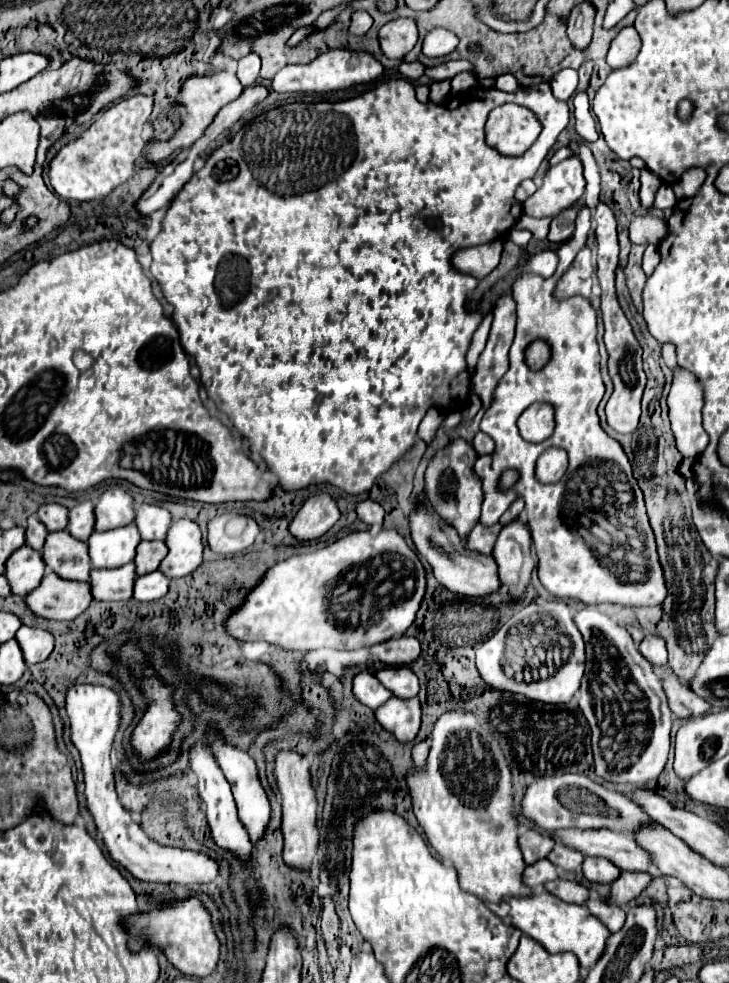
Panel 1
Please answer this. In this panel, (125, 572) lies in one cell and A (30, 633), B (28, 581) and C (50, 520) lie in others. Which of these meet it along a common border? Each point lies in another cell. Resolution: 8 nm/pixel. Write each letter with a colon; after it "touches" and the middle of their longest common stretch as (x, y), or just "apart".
A: apart
B: apart
C: apart

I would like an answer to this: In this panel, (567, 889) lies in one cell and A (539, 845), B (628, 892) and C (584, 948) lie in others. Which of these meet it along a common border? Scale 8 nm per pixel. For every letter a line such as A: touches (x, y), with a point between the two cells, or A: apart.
A: apart
B: apart
C: touches (561, 898)

